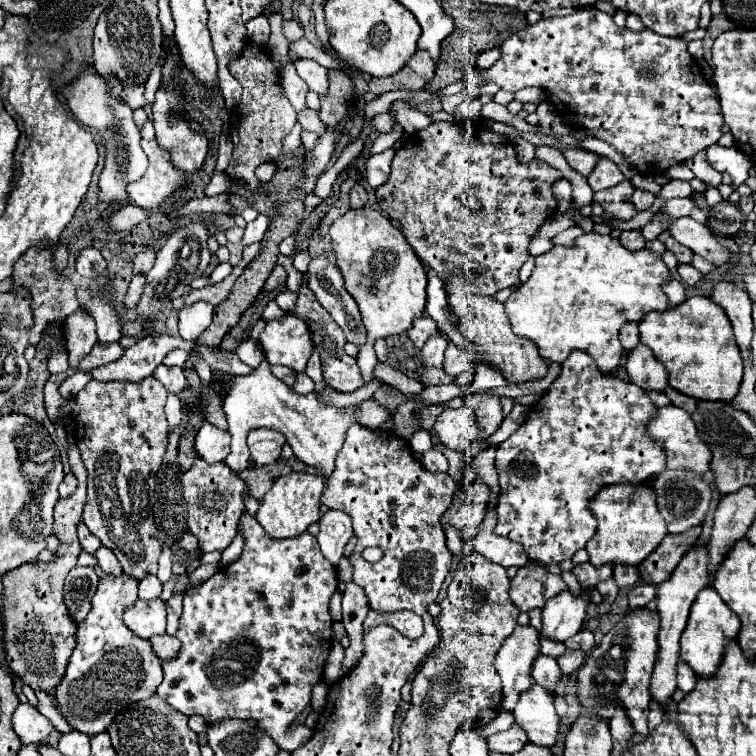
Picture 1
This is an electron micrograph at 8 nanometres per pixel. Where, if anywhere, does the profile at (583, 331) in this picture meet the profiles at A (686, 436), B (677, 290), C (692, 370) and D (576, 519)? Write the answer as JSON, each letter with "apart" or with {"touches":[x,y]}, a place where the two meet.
{"A":"apart","B":{"touches":[665,293]},"C":{"touches":[654,310]},"D":{"touches":[590,357]}}

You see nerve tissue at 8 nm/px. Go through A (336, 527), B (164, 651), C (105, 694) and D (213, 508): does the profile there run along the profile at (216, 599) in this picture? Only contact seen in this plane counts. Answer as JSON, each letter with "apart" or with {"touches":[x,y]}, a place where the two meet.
{"A":{"touches":[322,554]},"B":{"touches":[178,650]},"C":{"touches":[162,678]},"D":{"touches":[238,521]}}

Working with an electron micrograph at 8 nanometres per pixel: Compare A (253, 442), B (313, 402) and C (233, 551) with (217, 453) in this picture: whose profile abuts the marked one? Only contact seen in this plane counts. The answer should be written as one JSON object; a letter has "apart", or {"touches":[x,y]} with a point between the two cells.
{"A":"apart","B":{"touches":[230,443]},"C":"apart"}

